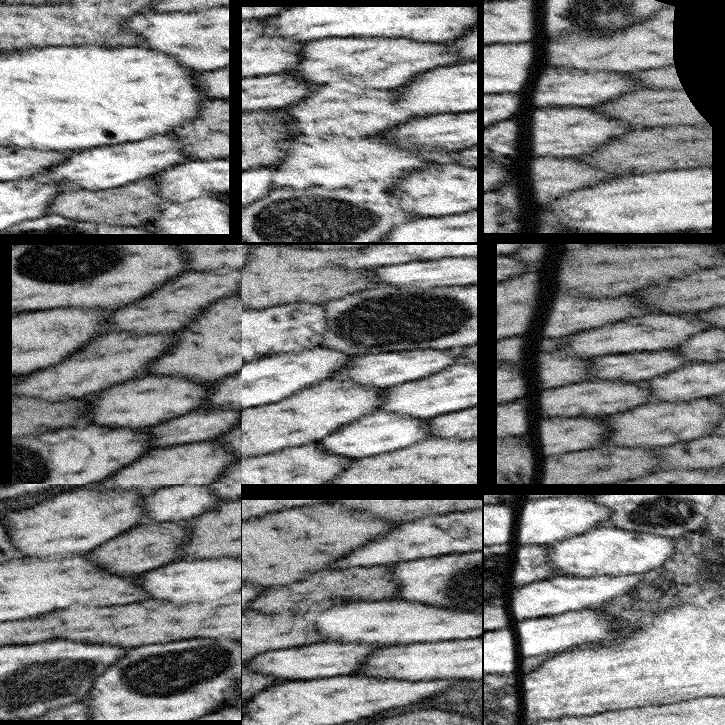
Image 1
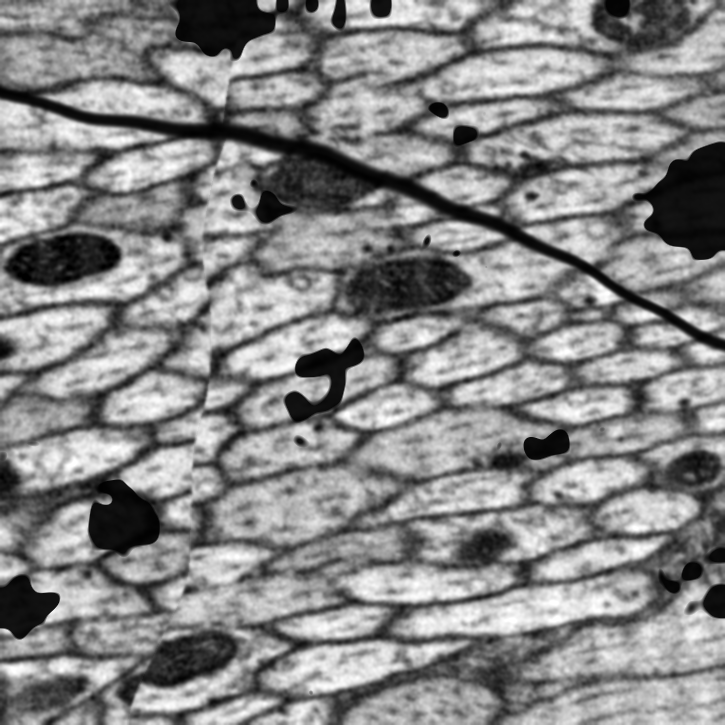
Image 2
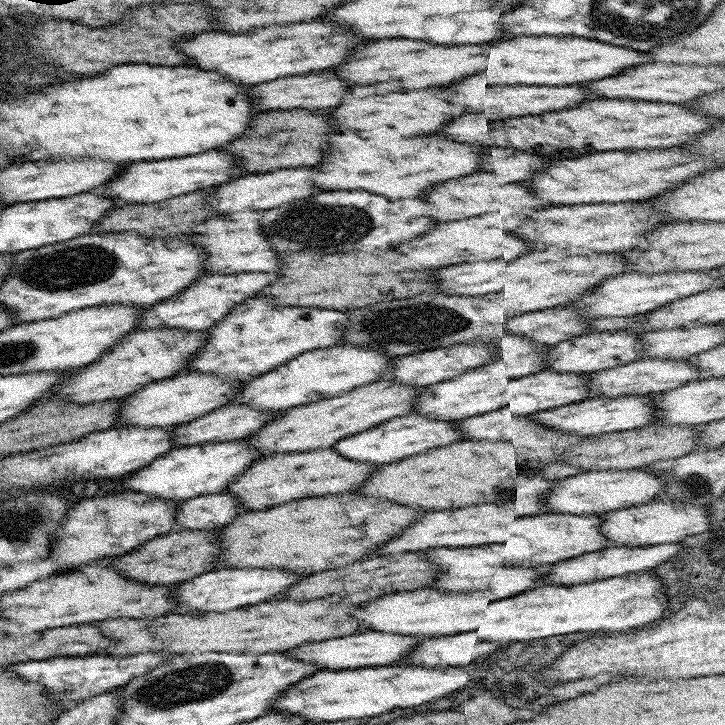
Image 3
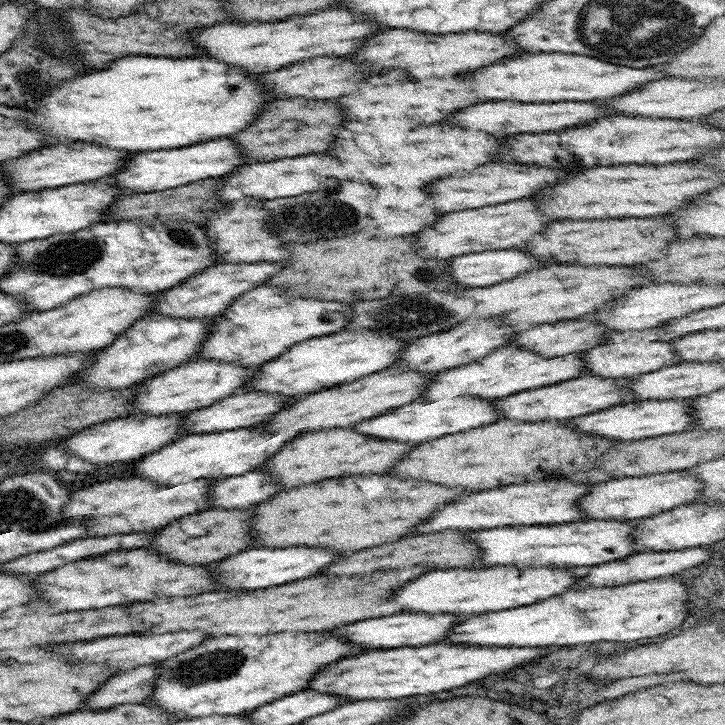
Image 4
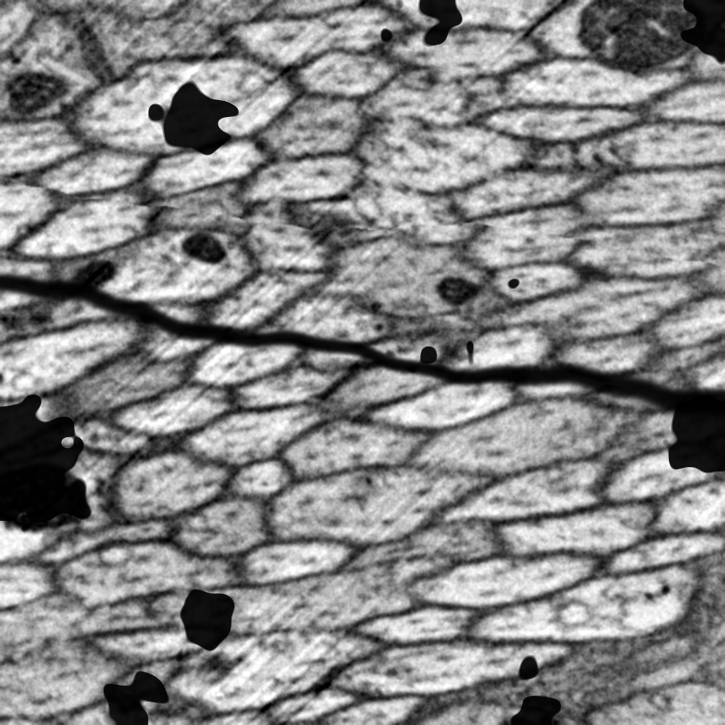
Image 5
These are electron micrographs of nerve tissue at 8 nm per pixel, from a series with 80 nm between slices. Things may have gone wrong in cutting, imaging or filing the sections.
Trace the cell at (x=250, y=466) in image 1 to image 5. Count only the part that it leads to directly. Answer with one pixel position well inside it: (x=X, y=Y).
(x=327, y=450)

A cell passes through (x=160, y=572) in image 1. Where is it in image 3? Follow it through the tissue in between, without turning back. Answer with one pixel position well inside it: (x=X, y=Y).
(x=214, y=592)

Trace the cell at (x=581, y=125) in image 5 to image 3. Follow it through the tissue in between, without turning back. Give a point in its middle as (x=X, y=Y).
(x=490, y=103)

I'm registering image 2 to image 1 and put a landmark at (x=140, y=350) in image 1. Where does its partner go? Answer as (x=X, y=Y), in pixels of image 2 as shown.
(x=121, y=352)

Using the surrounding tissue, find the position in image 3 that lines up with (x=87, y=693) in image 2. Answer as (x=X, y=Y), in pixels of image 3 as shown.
(x=88, y=695)

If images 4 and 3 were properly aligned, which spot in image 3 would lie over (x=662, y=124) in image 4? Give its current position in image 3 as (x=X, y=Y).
(x=677, y=107)

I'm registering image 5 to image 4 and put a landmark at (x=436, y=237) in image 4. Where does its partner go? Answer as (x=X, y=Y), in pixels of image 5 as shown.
(x=457, y=249)

